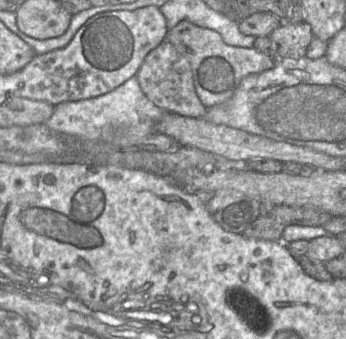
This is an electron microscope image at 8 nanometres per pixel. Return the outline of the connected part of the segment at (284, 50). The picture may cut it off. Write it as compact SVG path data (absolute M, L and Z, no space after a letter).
M284 21L269 35L274 50L282 59L304 57L313 37L312 29L308 23L288 21Z

